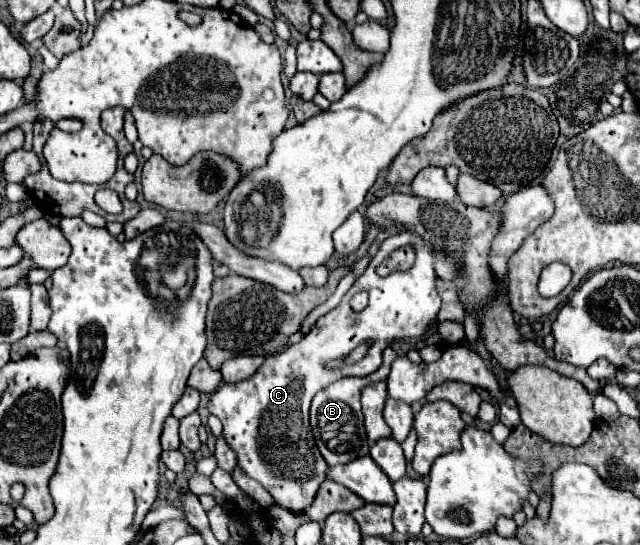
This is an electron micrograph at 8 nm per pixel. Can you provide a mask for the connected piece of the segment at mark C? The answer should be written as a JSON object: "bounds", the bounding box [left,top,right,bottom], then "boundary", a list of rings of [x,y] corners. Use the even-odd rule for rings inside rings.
{"bounds":[208,231,442,511],"boundary":[[[410,231],[390,235],[370,261],[364,275],[358,277],[344,295],[342,303],[320,317],[300,343],[286,347],[276,355],[268,355],[252,377],[232,385],[220,385],[210,395],[208,411],[220,417],[228,445],[238,453],[238,465],[244,467],[244,471],[258,483],[262,483],[262,487],[272,493],[280,507],[288,511],[306,511],[316,497],[320,483],[324,481],[324,471],[328,471],[328,463],[324,463],[324,457],[320,455],[310,431],[308,409],[312,397],[340,377],[366,377],[380,369],[382,351],[396,339],[418,339],[426,335],[436,321],[440,305],[442,299],[436,289],[434,247]],[[404,245],[416,247],[414,267],[386,279],[378,277],[376,267],[386,261],[392,251]],[[360,291],[366,291],[370,301],[366,309],[356,313],[350,307],[350,299]],[[364,339],[374,339],[374,345],[362,361],[342,367],[328,367],[330,361],[348,357],[350,351]]]}

